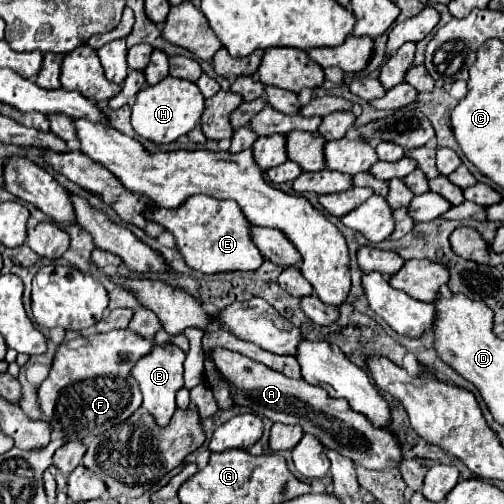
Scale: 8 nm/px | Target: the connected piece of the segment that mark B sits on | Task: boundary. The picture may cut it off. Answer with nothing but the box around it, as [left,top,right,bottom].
[131,343,185,427]

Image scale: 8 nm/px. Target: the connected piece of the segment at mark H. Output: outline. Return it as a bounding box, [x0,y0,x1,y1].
[131,75,205,143]

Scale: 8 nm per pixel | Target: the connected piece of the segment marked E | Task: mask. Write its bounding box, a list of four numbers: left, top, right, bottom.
[145,195,263,273]

